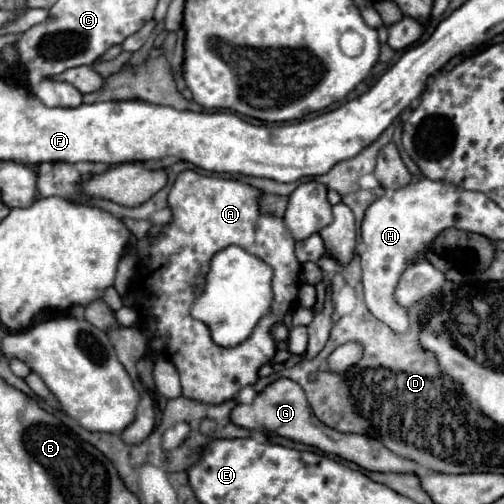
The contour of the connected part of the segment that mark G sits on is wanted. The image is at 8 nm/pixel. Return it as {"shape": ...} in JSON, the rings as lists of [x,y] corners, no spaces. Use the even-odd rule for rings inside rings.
{"shape":[[[278,378],[272,384],[268,384],[262,392],[256,394],[252,404],[236,404],[230,412],[230,420],[246,430],[258,430],[264,434],[278,434],[284,438],[290,438],[294,442],[302,442],[314,448],[320,448],[328,454],[338,454],[342,460],[356,462],[364,470],[378,470],[378,472],[416,472],[416,462],[408,462],[406,458],[396,458],[390,450],[384,450],[380,442],[374,438],[364,438],[362,434],[340,434],[338,430],[332,430],[330,426],[324,426],[314,414],[306,400],[304,390],[288,378]]]}

